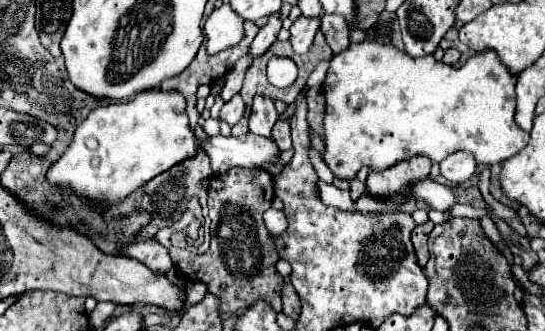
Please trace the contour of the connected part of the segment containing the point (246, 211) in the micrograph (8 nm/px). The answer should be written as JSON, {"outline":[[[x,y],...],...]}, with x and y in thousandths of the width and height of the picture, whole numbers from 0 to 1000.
{"outline":[[[426,508],[411,532],[396,532],[389,544],[389,568],[382,574],[389,731],[374,767],[352,767],[345,755],[319,749],[312,737],[312,689],[301,689],[283,713],[301,749],[308,749],[319,804],[345,846],[374,852],[382,882],[404,900],[407,949],[437,949],[470,906],[492,912],[506,943],[517,937],[514,876],[521,864],[521,840],[506,816],[510,767],[481,659],[481,647],[495,628],[499,598],[503,556],[488,514]]]}

